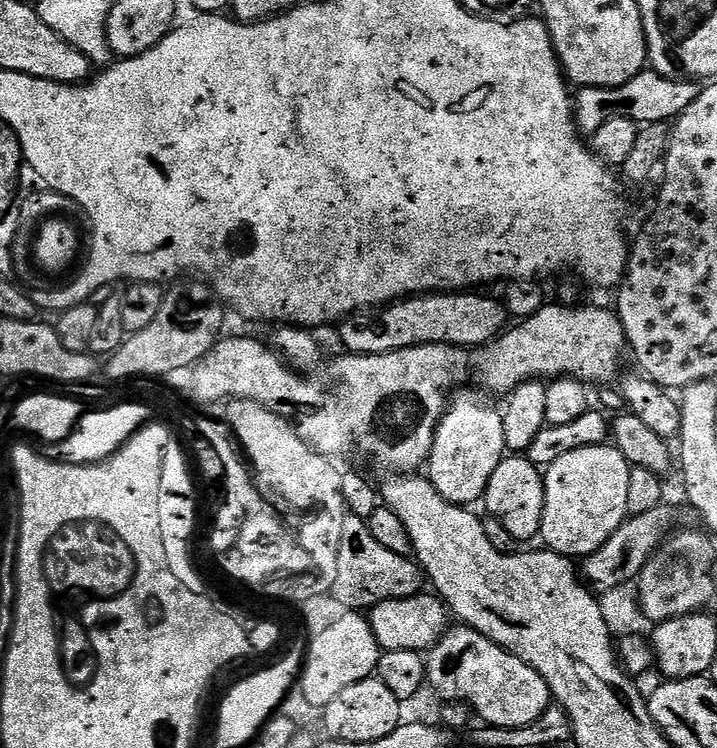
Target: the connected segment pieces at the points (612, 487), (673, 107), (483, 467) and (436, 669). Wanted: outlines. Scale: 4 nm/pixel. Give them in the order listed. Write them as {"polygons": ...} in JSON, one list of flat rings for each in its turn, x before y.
{"polygons":[[[607,443,570,450,570,454,562,454,548,465,543,473,544,509,539,535,543,547,569,558,594,554,629,517,626,494,632,470,620,451]],[[643,70,628,82,613,88,581,87,574,96,574,119,581,137,591,138,610,118,626,118,637,126,668,124,681,116,698,98,701,85,691,80,671,80,651,70]],[[475,391,451,397,444,415,440,417,440,423,436,425,426,465,427,479,432,481,438,494,442,494,442,498,446,498,451,504,461,506,472,506,475,500,477,503,483,497,490,482,490,474,498,470,506,455,501,409,495,408,487,400,487,395]],[[467,626,456,627,460,628,449,627,440,637,440,641,427,653,426,680,430,688,432,684,433,690,441,696,439,698,441,701,461,700,462,703,469,704,473,713,479,719,480,716,484,719,481,721,485,725,493,728,530,726,530,722,534,722,534,718,538,718,548,709,549,704,553,703,552,691,546,686,542,674,538,674,538,670,526,666,526,662,522,662,522,658,514,658,514,654,510,654,481,632,475,632,474,629]]]}

